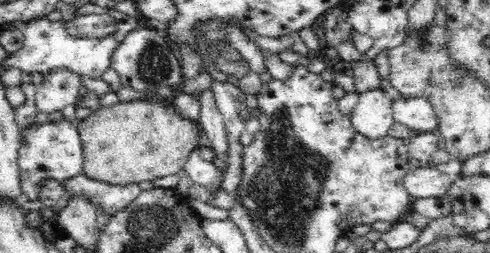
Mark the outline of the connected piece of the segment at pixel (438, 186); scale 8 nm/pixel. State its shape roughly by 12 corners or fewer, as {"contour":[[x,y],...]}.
{"contour":[[434,167],[410,169],[404,187],[413,198],[447,193],[455,176]]}

